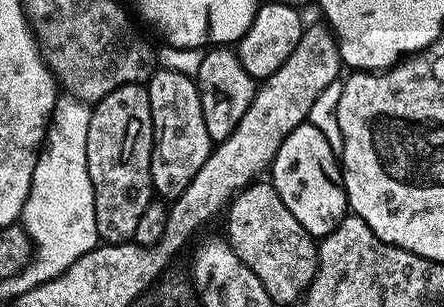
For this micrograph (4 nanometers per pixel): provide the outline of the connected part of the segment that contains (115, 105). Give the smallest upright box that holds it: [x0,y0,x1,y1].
[87,83,154,244]

